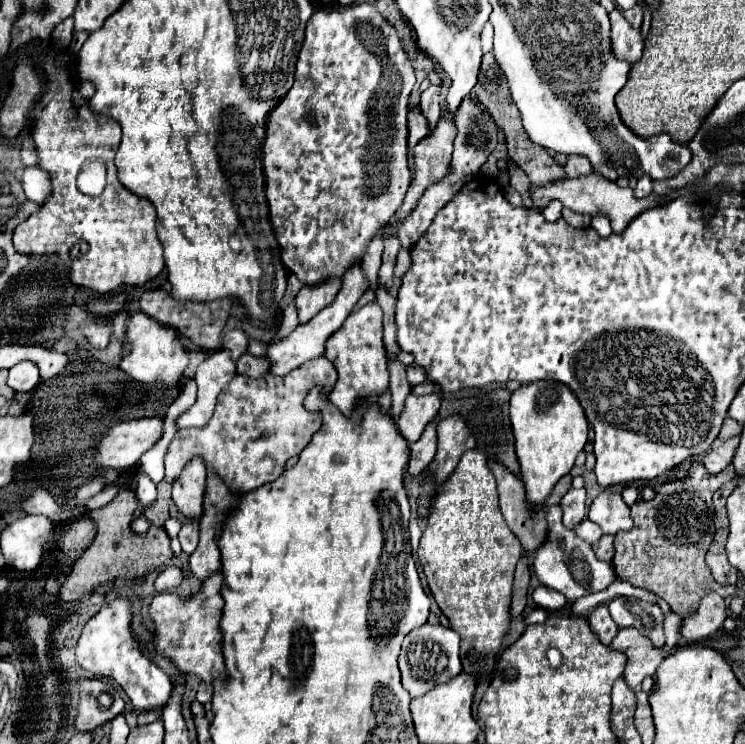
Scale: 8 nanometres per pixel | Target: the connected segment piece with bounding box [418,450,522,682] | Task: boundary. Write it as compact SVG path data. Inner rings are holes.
M470 450L462 456L460 464L456 466L448 482L436 492L432 512L426 522L426 530L420 538L418 558L438 608L450 620L450 628L460 634L462 672L474 676L478 682L492 676L502 640L510 630L512 576L520 556L522 556L520 540L514 536L514 532L510 532L498 506L498 490L496 490L494 474L486 458L480 452Z

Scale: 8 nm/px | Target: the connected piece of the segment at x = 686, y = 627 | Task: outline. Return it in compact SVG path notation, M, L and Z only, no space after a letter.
M704 596L700 608L684 618L680 632L688 642L700 642L722 630L726 618L726 600L722 596Z

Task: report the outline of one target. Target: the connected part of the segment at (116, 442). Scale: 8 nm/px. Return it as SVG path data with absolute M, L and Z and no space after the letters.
M158 416L128 420L112 426L98 444L96 462L106 468L130 468L164 434L164 420Z

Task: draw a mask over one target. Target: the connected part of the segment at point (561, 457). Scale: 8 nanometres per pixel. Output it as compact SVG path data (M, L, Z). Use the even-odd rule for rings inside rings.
M538 380L512 392L510 422L516 440L516 456L530 504L542 506L554 484L572 470L576 456L588 440L588 420L570 388L556 380Z

